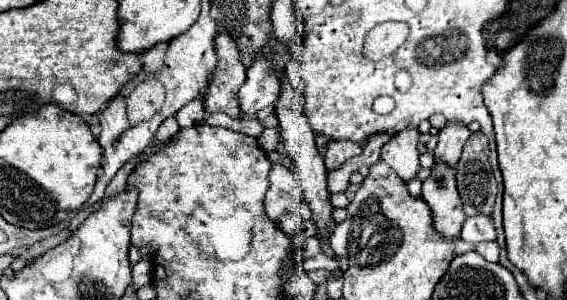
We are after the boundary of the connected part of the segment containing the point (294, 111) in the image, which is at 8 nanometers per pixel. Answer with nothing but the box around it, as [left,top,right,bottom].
[276,72,334,236]

